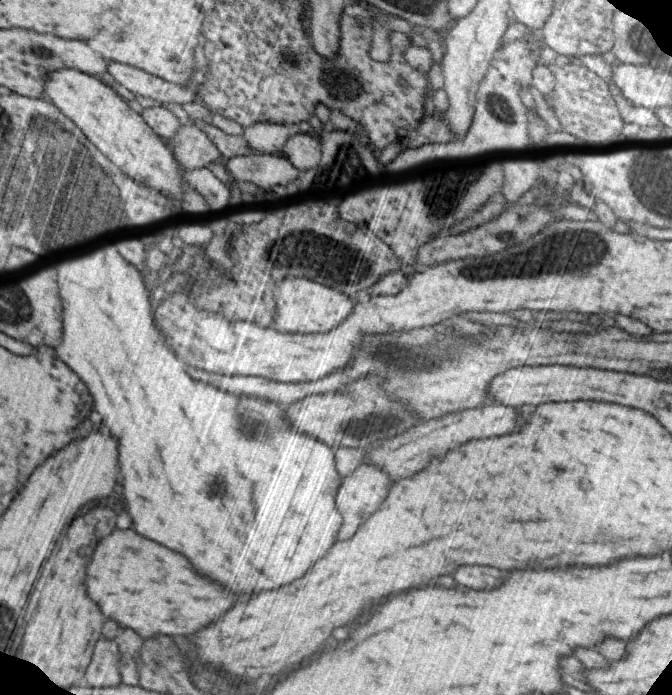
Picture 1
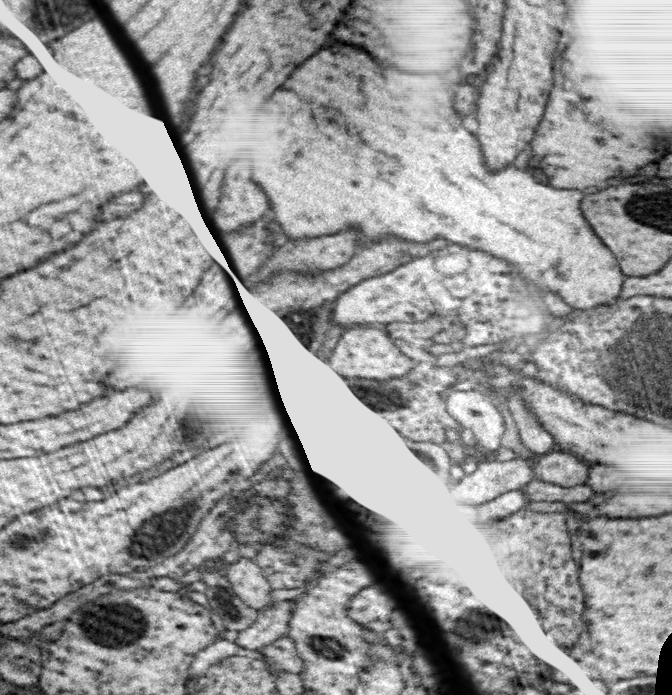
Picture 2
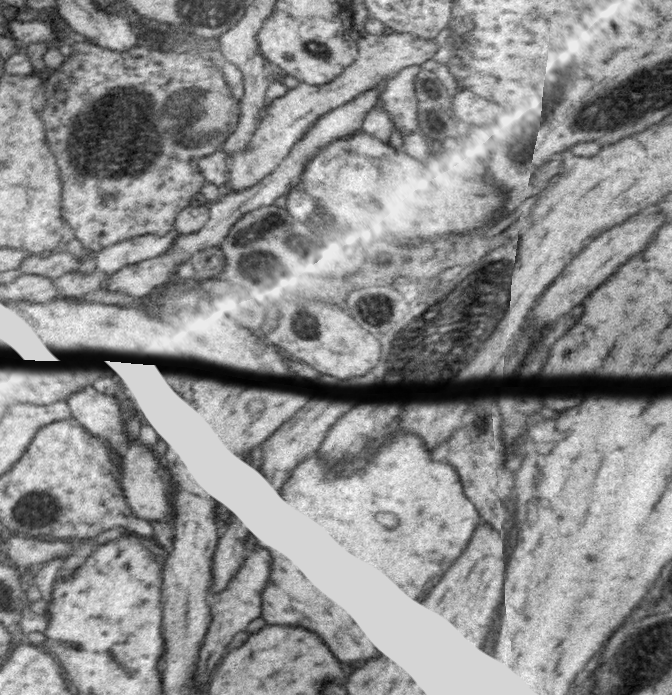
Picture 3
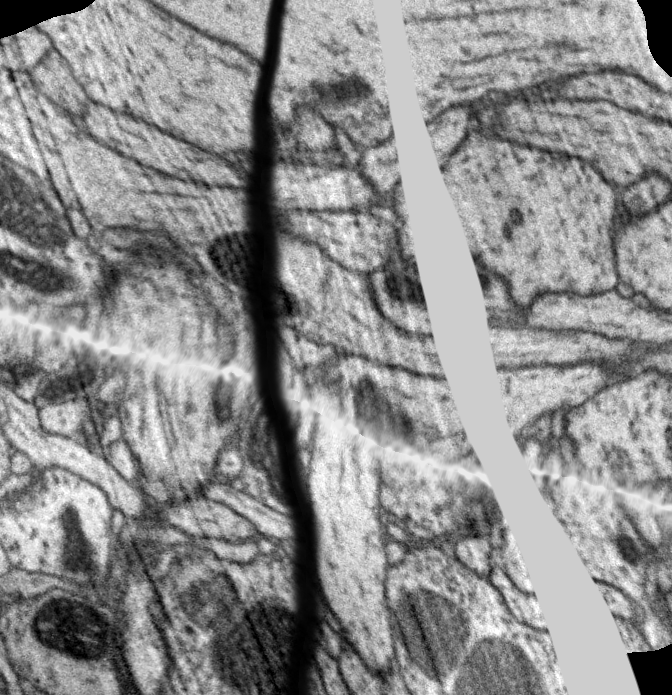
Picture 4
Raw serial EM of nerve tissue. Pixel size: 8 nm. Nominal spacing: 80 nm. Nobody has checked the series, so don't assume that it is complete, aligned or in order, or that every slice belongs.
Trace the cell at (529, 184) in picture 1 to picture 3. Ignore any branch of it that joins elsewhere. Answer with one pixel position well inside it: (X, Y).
(398, 101)

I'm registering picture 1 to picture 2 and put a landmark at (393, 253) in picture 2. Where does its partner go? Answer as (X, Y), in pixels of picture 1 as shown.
(240, 395)

